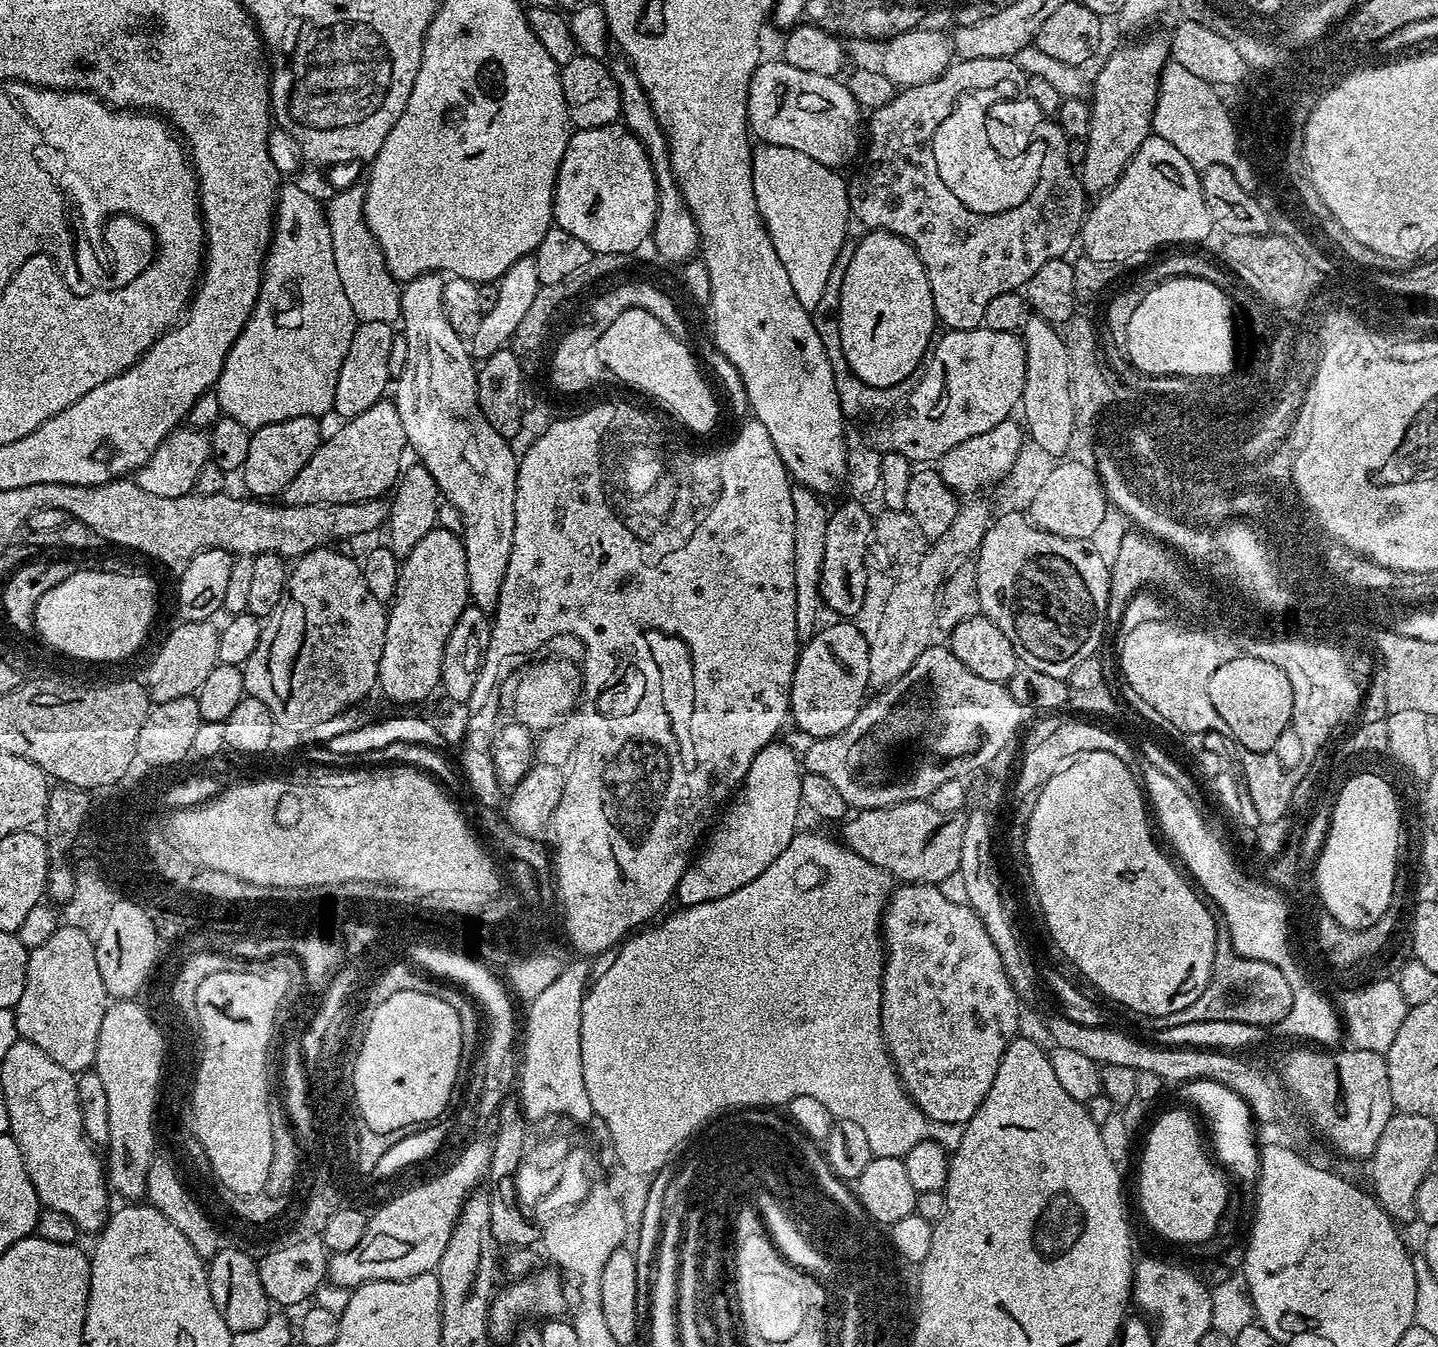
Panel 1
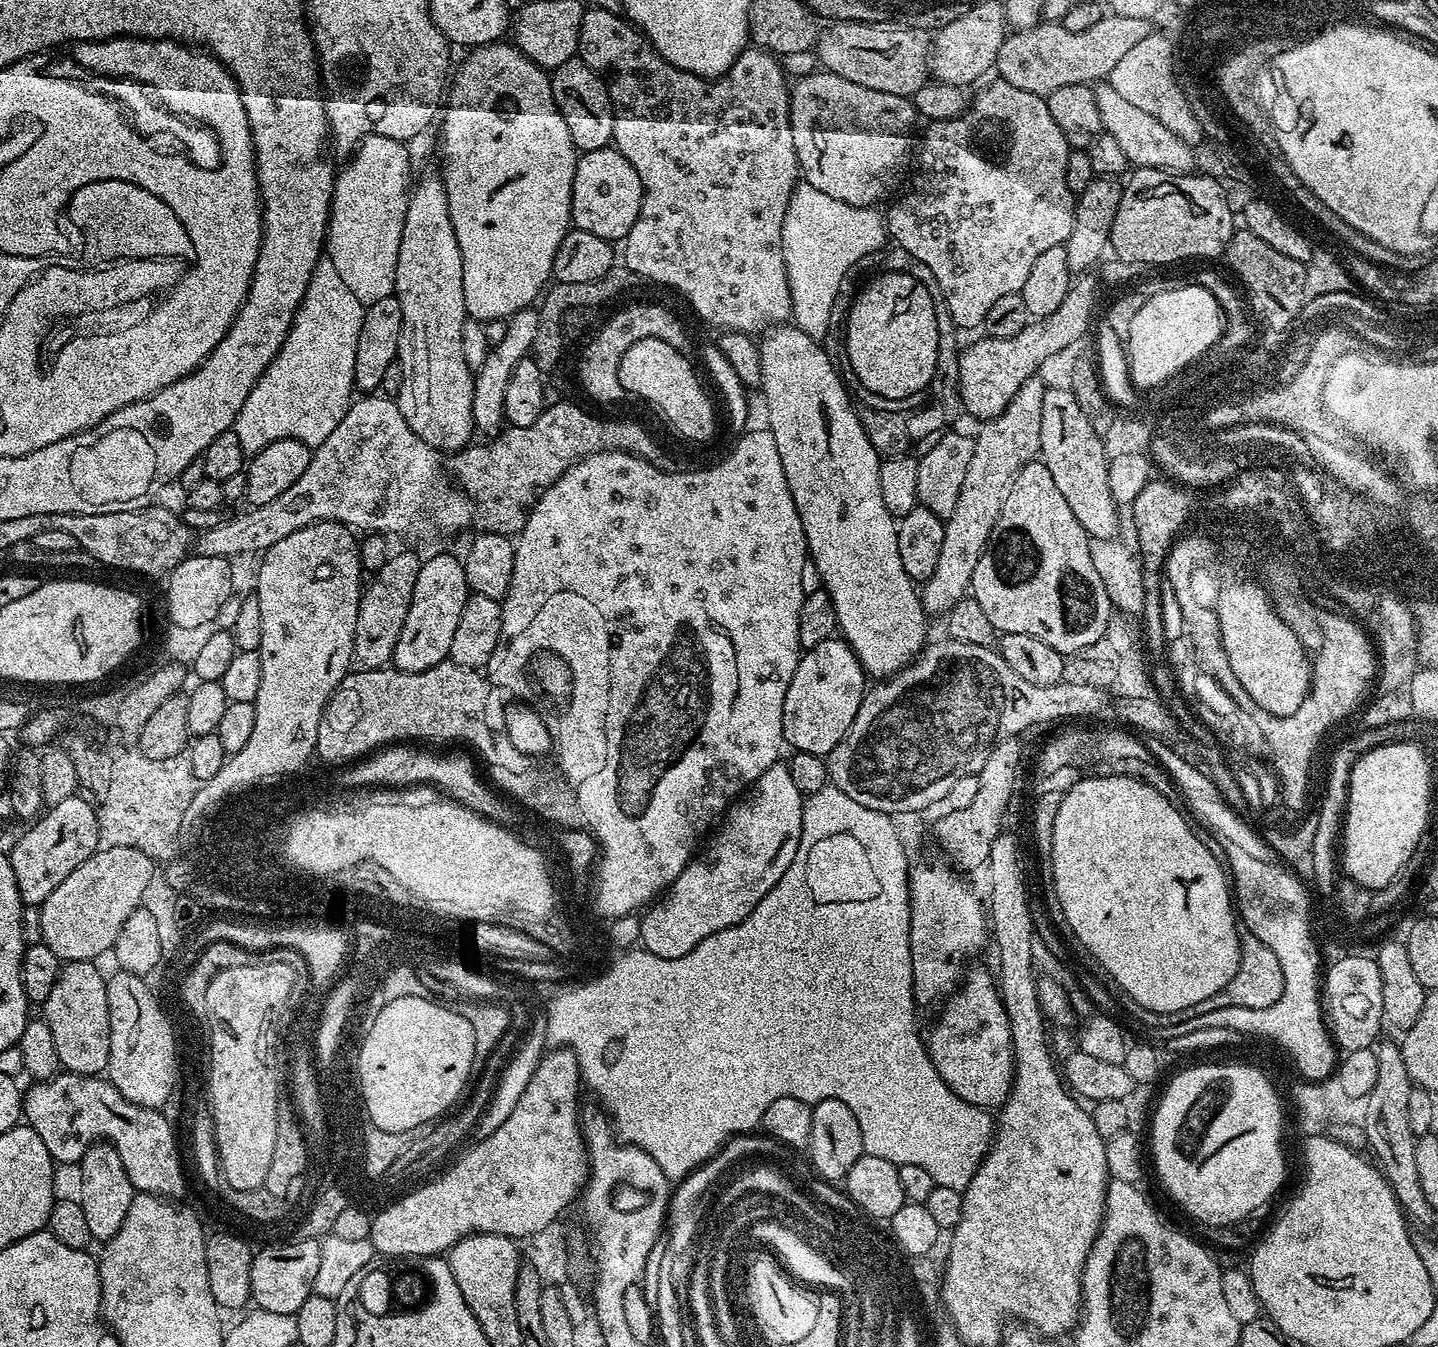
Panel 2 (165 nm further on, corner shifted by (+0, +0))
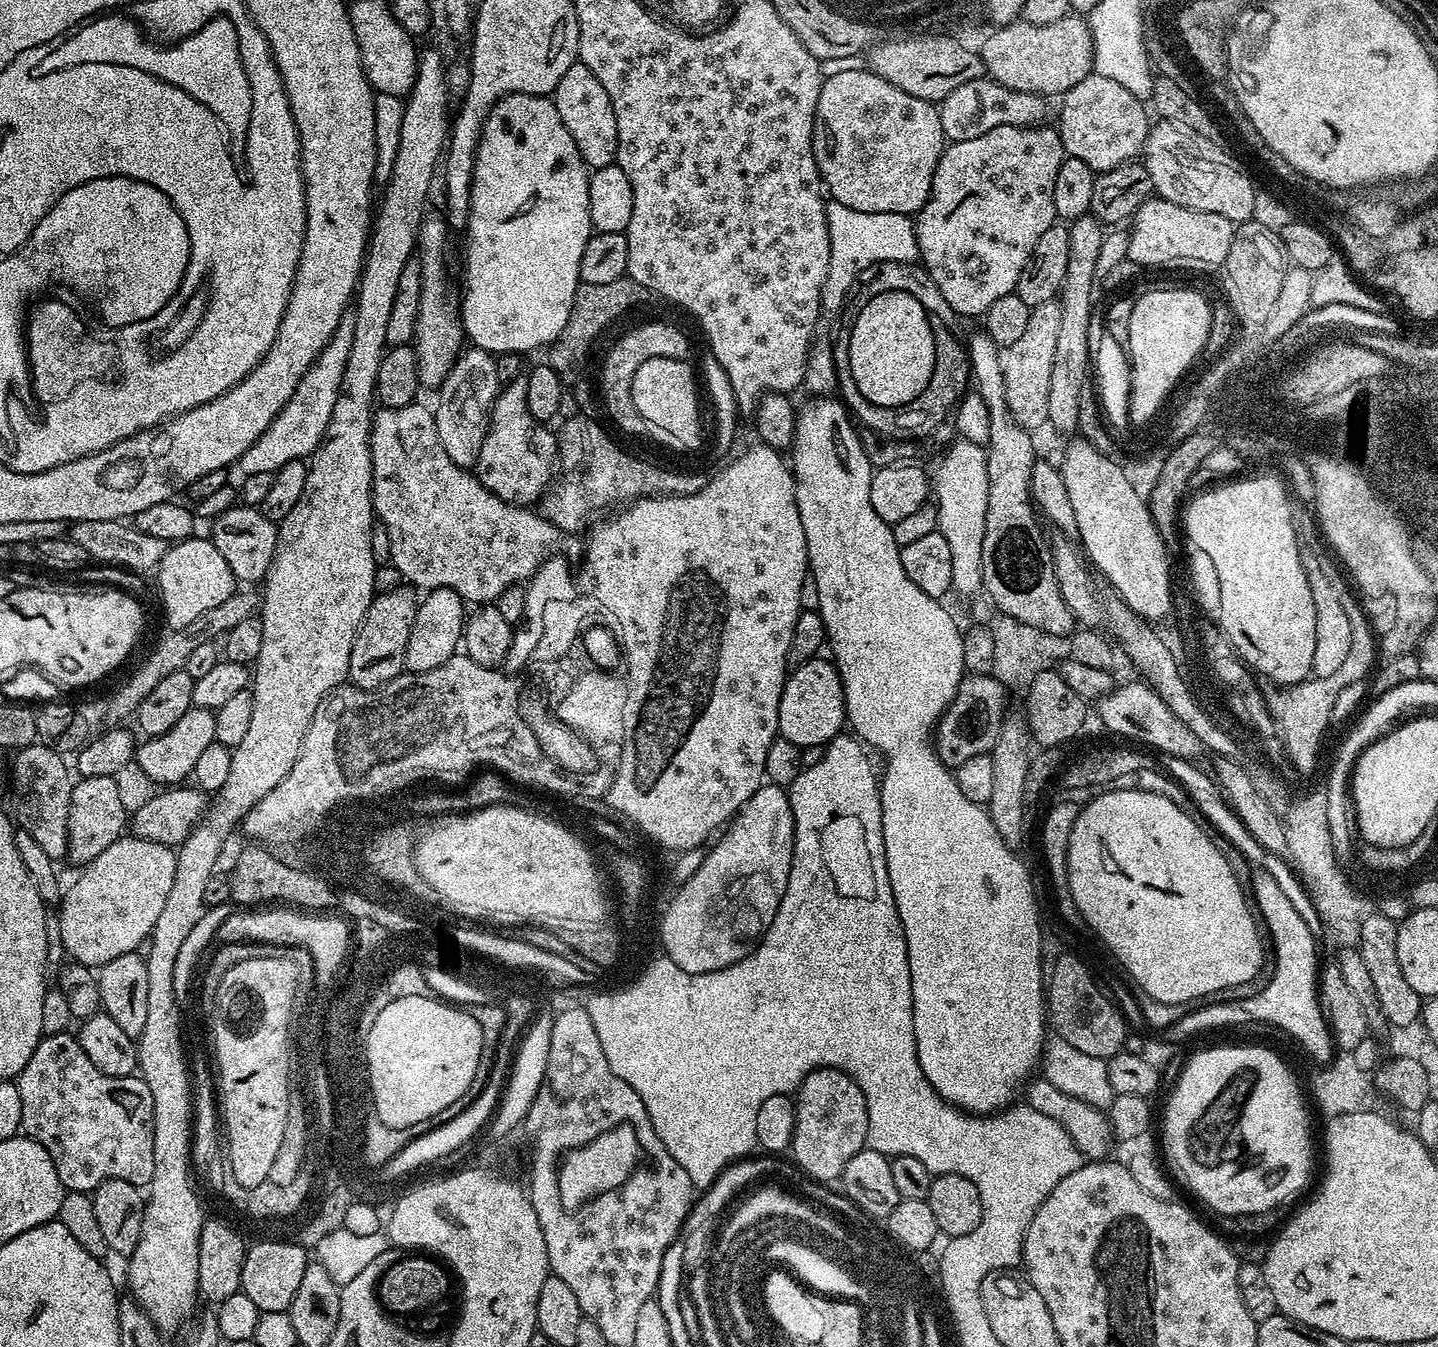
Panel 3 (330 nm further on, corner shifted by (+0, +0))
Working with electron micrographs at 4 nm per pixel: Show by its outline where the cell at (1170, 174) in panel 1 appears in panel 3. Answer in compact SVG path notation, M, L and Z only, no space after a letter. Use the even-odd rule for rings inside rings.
M1150 198L1130 221L1130 250L1128 259L1139 266L1145 264L1176 264L1179 260L1193 260L1196 264L1223 265L1230 250L1233 221L1222 214L1195 212L1169 200Z

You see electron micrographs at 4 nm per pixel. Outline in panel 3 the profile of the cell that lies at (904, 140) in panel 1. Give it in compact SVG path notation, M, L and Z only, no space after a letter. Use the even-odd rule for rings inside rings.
M1000 125L994 130L979 135L978 138L951 142L945 147L942 158L934 170L932 189L928 200L924 204L924 209L917 212L914 217L916 237L920 240L919 263L928 269L930 277L937 283L943 297L946 298L947 302L950 302L950 306L961 318L967 318L967 316L983 317L984 312L990 310L991 304L998 302L998 298L1006 298L1006 294L1015 292L1018 274L1022 274L1022 266L1026 266L1026 262L1034 250L1034 245L1038 243L1038 238L1042 238L1042 234L1046 234L1046 230L1050 230L1050 226L1057 223L1058 217L1054 210L1054 178L1058 178L1058 166L1062 166L1066 153L1060 141L1059 131L1055 127L1048 127Z

